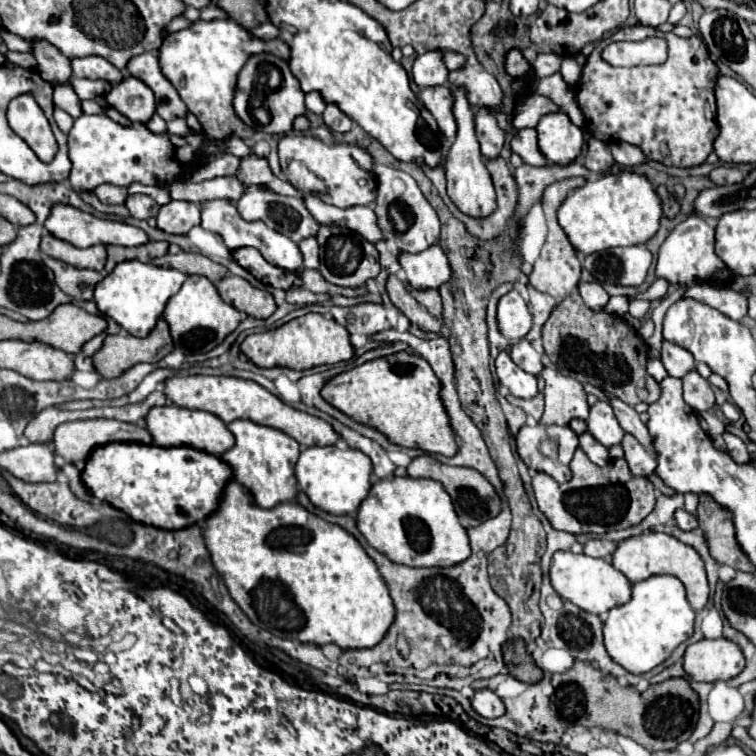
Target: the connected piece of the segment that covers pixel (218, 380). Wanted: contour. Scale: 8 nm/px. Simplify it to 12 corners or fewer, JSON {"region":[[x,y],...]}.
{"region":[[165,379],[179,407],[249,419],[301,447],[335,445],[329,423],[297,411],[255,381]]}

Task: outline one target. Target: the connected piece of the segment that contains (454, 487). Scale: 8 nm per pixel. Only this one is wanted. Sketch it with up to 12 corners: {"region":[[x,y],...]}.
{"region":[[429,455],[409,463],[409,477],[439,481],[463,527],[501,511],[495,489],[471,467]]}

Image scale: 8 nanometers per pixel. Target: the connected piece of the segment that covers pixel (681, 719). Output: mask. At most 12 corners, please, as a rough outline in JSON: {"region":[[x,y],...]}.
{"region":[[589,663],[555,673],[569,725],[649,751],[689,739],[699,697],[685,679],[639,693]]}

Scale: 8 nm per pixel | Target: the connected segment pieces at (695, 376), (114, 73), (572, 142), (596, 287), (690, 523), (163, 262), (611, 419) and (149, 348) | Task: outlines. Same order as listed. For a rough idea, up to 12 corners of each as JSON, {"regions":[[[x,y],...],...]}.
{"regions":[[[697,371],[683,377],[685,403],[695,413],[715,407],[707,379]],[[103,57],[71,61],[75,77],[121,83],[123,71]],[[565,113],[543,115],[537,147],[569,165],[583,147],[583,129]],[[581,283],[579,295],[593,311],[609,301],[599,283]],[[685,509],[675,511],[675,523],[683,531],[695,531],[697,519]],[[179,251],[151,263],[201,275],[217,283],[227,275],[223,265],[205,255]],[[605,401],[589,409],[587,431],[605,447],[625,435]],[[159,319],[143,339],[107,335],[93,359],[101,377],[137,363],[157,363],[171,349],[169,325]]]}

